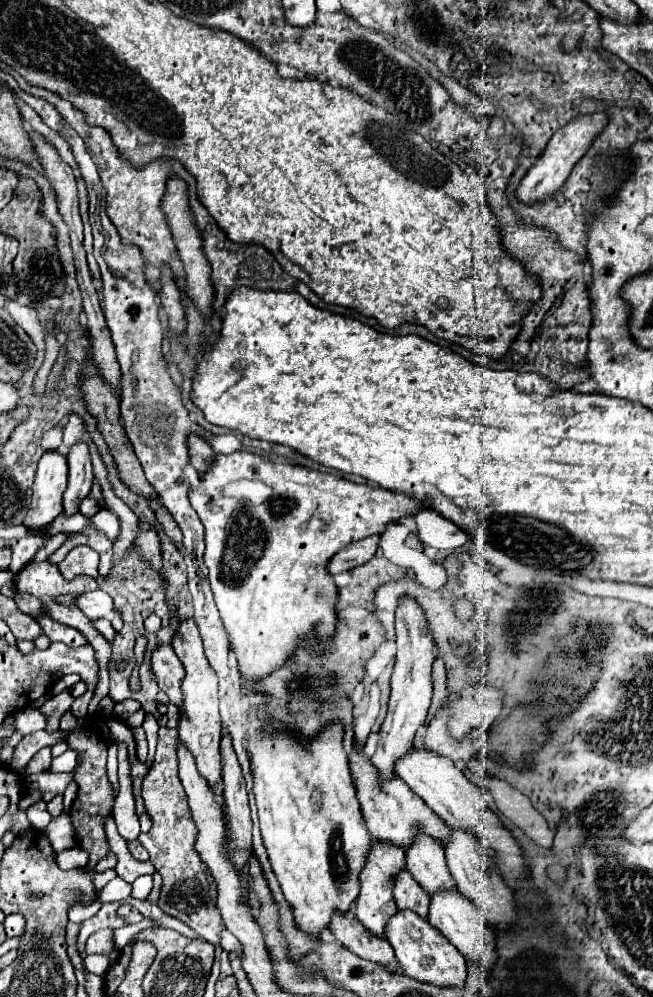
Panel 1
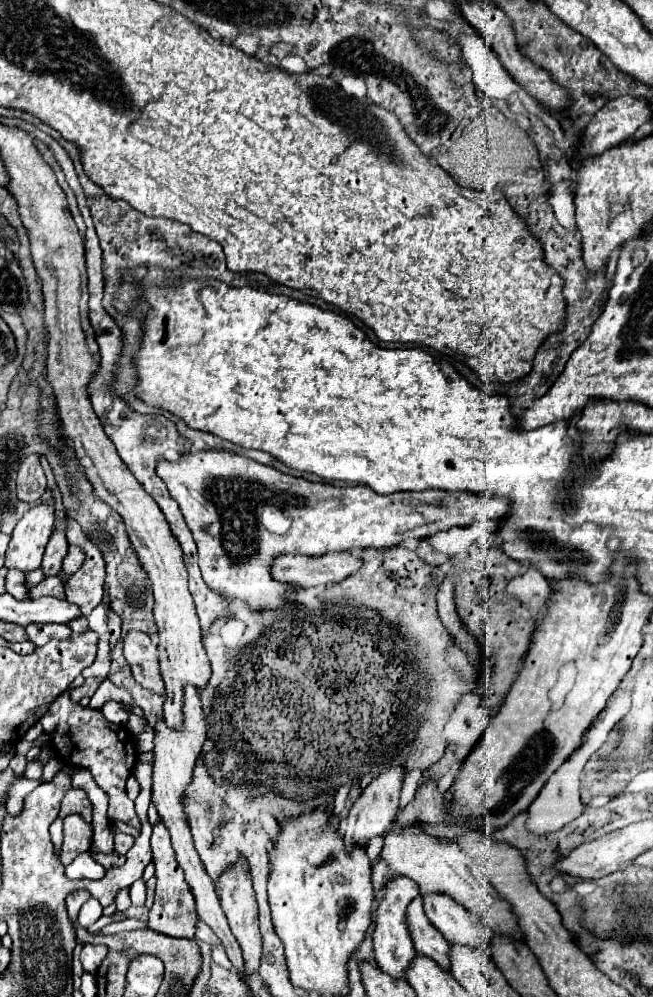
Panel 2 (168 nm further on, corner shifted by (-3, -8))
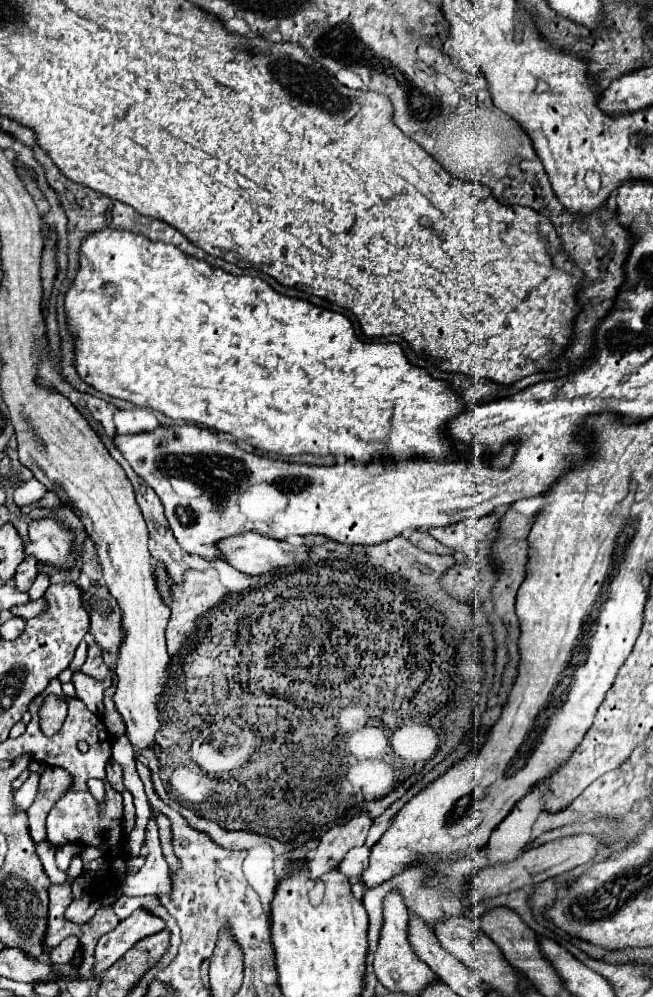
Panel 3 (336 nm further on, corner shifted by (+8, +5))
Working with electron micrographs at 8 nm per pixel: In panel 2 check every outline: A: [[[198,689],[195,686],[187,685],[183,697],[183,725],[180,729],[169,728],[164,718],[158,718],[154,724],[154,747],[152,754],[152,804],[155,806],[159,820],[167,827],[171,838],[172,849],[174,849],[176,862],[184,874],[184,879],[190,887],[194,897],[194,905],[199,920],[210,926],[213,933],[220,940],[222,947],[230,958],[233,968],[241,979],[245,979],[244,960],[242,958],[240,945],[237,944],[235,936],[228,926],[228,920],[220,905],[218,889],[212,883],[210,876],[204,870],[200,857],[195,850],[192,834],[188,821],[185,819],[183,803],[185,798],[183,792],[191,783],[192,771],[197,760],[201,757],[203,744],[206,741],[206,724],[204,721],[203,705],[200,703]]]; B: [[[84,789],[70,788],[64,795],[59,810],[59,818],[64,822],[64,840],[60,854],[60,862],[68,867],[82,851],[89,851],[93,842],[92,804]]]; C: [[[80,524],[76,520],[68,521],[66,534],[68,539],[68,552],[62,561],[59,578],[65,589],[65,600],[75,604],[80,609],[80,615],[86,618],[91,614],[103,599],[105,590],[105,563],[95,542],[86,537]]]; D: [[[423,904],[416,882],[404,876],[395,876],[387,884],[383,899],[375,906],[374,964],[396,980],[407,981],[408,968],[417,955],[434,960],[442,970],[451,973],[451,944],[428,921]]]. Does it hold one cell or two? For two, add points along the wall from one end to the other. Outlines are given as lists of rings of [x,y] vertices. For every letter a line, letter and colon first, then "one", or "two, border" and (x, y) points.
A: one
B: two, border (63, 819), (67, 815), (80, 814), (90, 823)
C: two, border (69, 545), (79, 545), (83, 549), (85, 557), (79, 568), (63, 583)
D: two, border (418, 894), (407, 905), (405, 913), (413, 950), (417, 954)

